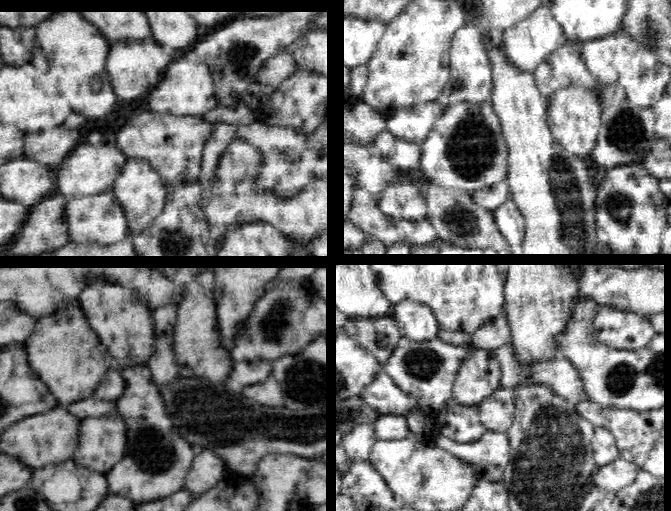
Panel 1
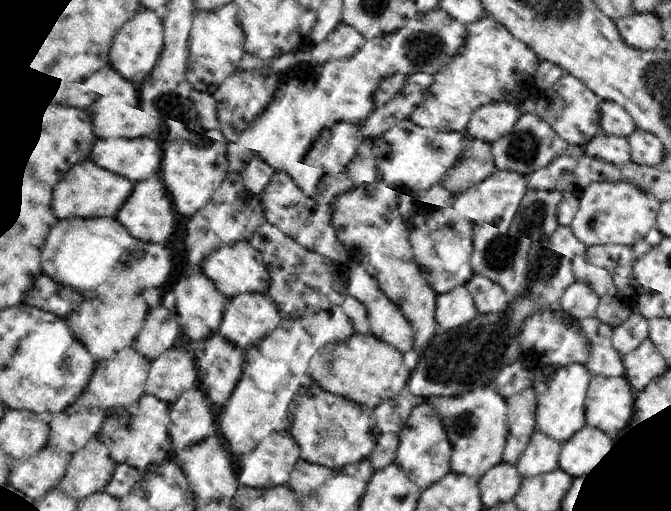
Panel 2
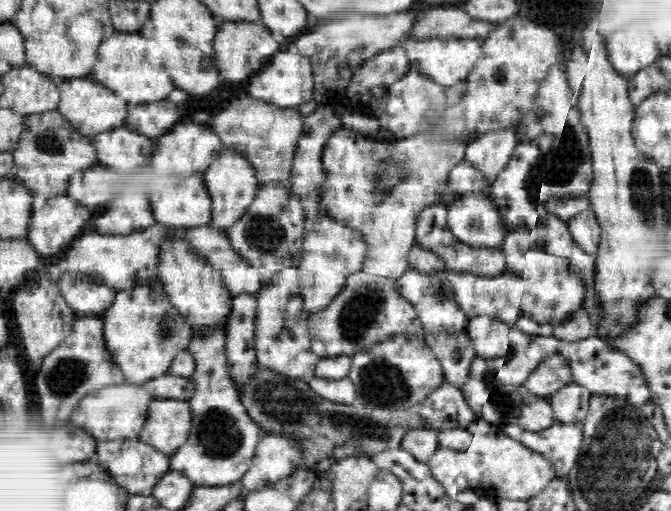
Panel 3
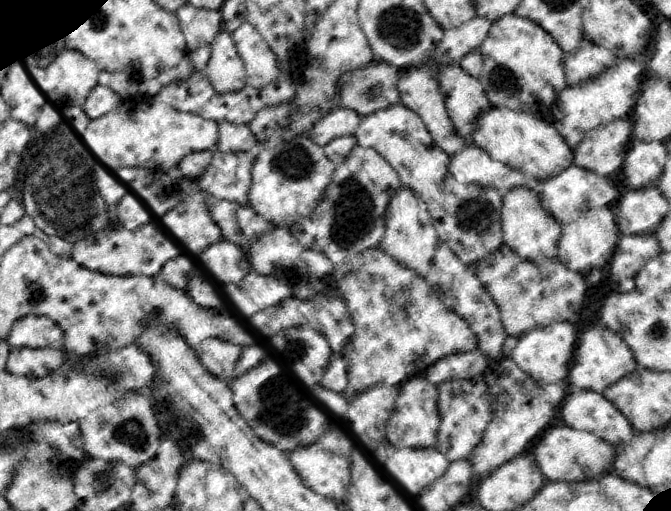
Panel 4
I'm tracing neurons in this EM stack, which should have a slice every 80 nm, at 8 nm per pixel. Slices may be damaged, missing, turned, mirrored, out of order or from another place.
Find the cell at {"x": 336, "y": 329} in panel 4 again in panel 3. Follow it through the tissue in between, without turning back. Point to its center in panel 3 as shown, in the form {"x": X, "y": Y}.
{"x": 432, "y": 232}

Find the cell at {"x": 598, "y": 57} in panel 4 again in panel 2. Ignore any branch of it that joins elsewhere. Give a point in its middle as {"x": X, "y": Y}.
{"x": 272, "y": 463}

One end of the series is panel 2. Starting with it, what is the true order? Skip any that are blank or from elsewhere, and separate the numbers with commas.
2, 1, 3, 4

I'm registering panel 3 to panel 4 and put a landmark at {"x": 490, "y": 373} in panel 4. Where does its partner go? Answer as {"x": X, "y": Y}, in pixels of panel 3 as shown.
{"x": 332, "y": 99}

